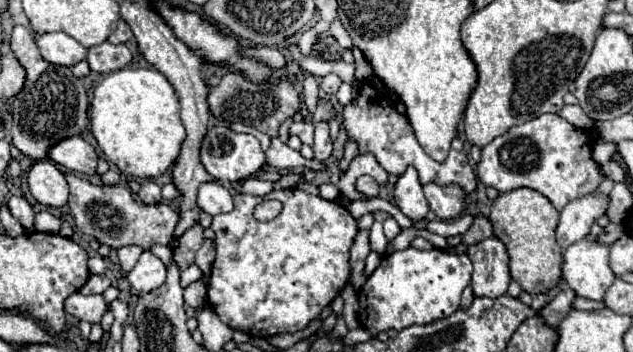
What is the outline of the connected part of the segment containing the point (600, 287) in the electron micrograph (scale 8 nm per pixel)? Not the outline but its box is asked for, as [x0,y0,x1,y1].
[563,225,615,301]

